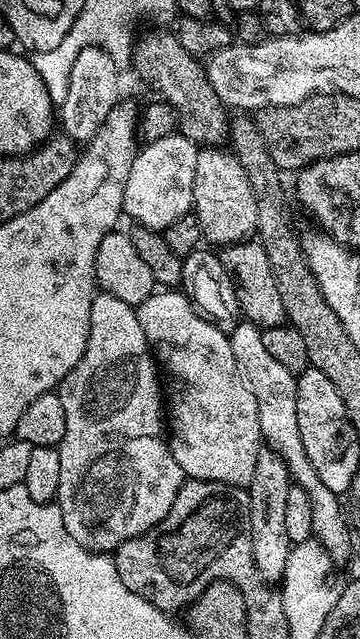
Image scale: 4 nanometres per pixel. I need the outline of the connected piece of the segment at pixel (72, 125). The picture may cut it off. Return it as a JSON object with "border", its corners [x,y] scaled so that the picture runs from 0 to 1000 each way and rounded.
{"border":[[[236,72],[217,80],[197,103],[181,150],[164,158],[164,200],[206,222],[244,222],[286,197],[297,178],[339,155],[336,125],[325,121],[331,102],[275,74]]]}

